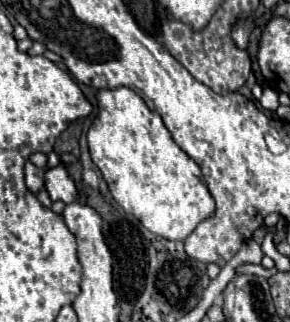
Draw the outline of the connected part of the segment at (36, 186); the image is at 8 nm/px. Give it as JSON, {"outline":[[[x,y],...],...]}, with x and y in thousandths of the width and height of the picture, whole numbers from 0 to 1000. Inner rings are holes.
{"outline":[[[90,500],[90,581],[131,606],[131,593],[152,581],[152,525],[117,519],[103,500]]]}

